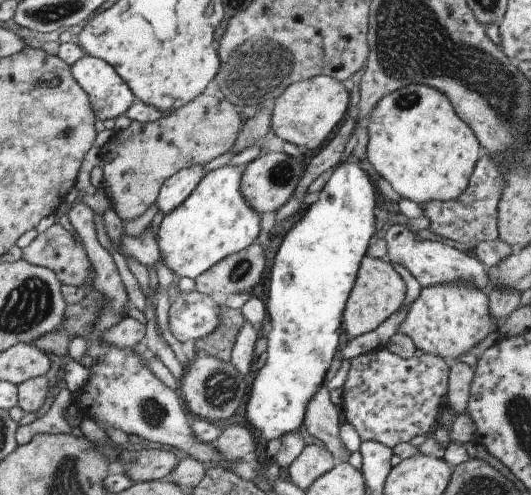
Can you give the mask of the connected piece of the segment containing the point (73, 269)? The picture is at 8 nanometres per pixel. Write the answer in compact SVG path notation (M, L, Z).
M53 224L37 234L26 247L21 249L20 260L31 265L46 267L55 274L59 285L82 287L81 285L92 283L93 277L95 277L84 247L81 247L73 239L73 235L67 229L63 229L60 224Z

